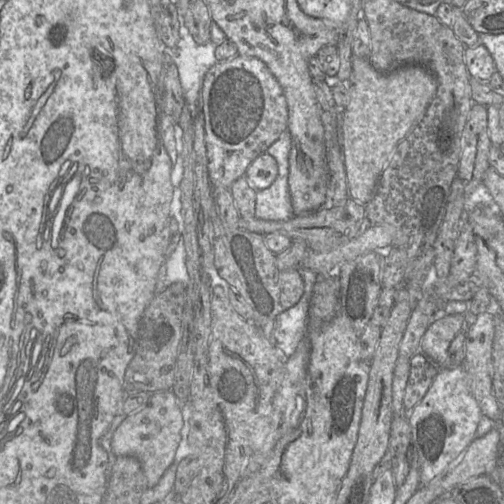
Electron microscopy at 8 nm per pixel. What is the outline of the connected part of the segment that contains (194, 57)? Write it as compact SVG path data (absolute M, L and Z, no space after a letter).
M184 24L180 25L179 41L176 47L172 49L165 49L166 53L171 56L178 67L180 83L185 99L185 103L193 115L193 121L198 113L198 104L201 97L202 84L208 70L218 61L215 57L216 44L209 41L207 44L197 44L189 30Z

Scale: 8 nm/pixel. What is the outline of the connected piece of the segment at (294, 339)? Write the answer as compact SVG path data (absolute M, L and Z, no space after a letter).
M296 267L304 280L304 294L299 302L276 316L274 321L275 347L284 359L293 355L299 343L306 337L310 300L320 278L314 271Z

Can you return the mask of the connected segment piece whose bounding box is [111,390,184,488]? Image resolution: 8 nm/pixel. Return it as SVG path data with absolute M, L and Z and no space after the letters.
M172 390L153 393L138 411L128 415L111 437L111 452L116 456L133 456L142 465L147 486L155 486L173 464L184 426L182 405Z

